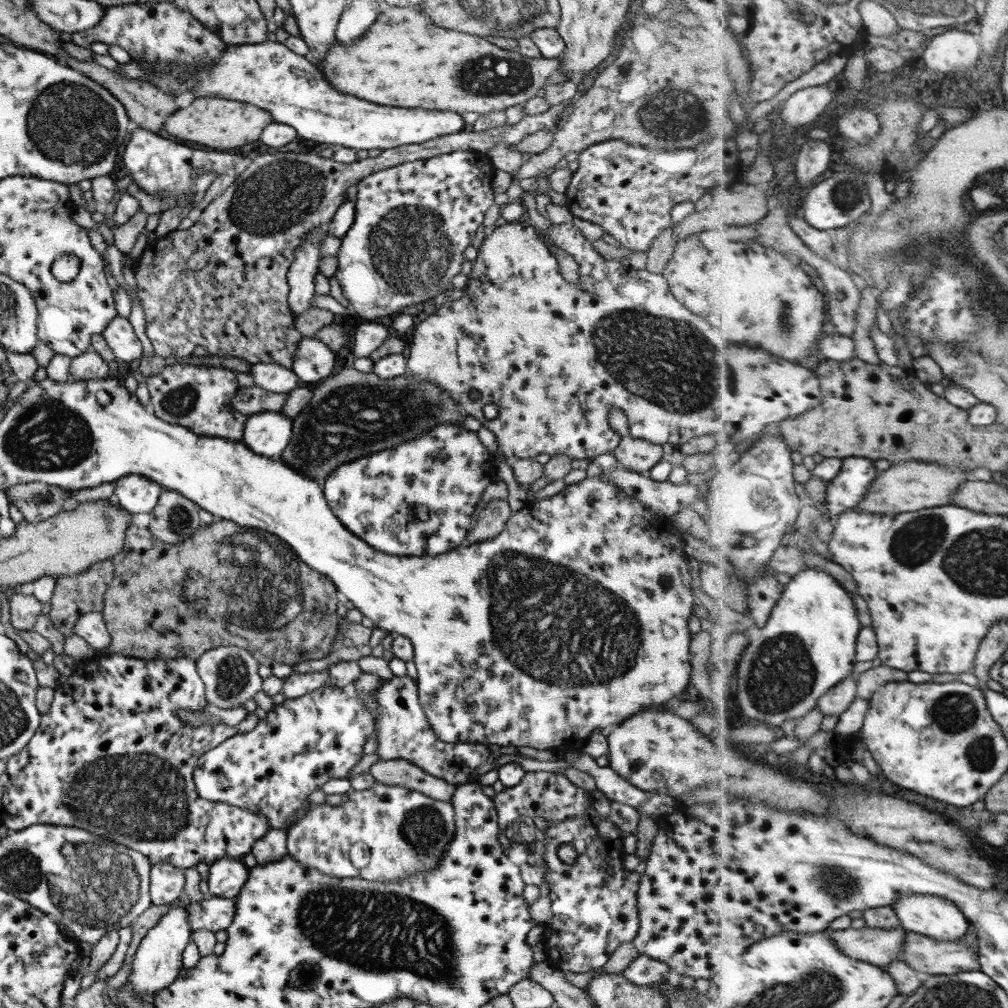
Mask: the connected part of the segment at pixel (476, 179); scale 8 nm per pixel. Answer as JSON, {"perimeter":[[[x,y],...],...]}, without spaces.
{"perimeter":[[[454,151],[450,154],[434,155],[426,160],[415,160],[392,166],[388,169],[379,170],[374,174],[369,174],[357,184],[357,194],[355,201],[355,219],[350,230],[341,238],[340,250],[337,254],[338,268],[335,276],[341,284],[343,295],[352,304],[356,312],[366,320],[386,320],[399,314],[402,308],[426,302],[430,298],[438,296],[452,287],[452,278],[461,272],[461,268],[466,261],[464,252],[471,245],[472,238],[478,230],[478,226],[483,224],[484,213],[490,205],[495,202],[495,192],[492,181],[497,173],[497,168],[493,165],[491,157],[484,151]]]}

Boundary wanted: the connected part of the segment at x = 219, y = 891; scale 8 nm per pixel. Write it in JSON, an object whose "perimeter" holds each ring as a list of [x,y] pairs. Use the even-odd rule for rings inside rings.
{"perimeter":[[[224,857],[209,866],[208,888],[212,896],[234,899],[248,875],[249,867],[240,858]]]}

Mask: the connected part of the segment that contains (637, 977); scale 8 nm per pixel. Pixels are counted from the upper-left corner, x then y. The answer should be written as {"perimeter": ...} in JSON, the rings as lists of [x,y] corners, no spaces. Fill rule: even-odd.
{"perimeter":[[[638,956],[621,975],[632,984],[650,985],[664,983],[670,974],[668,966],[660,960],[653,960],[648,956]]]}

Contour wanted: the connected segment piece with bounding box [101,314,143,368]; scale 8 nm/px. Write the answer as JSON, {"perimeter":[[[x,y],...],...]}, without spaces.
{"perimeter":[[[117,314],[101,332],[101,335],[105,338],[107,345],[112,349],[115,358],[119,359],[119,362],[124,368],[132,360],[143,356],[142,343],[136,337],[134,328],[130,321],[128,321],[128,318],[122,318]]]}

